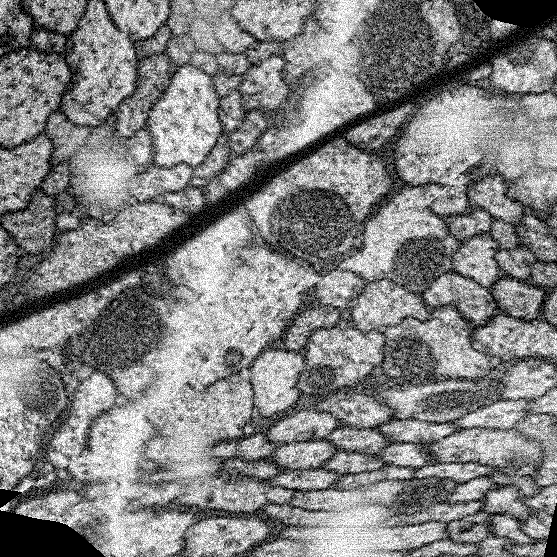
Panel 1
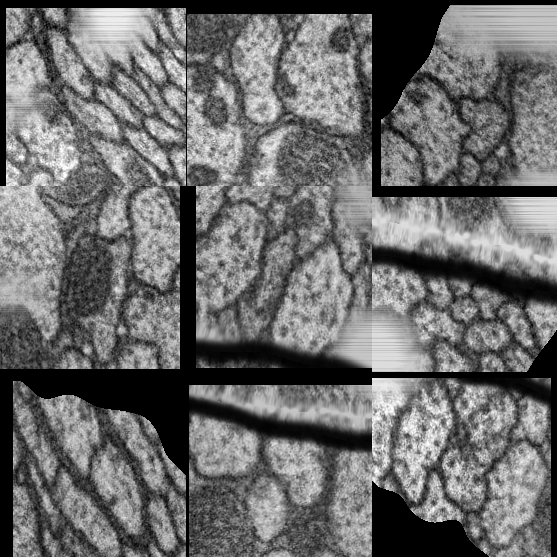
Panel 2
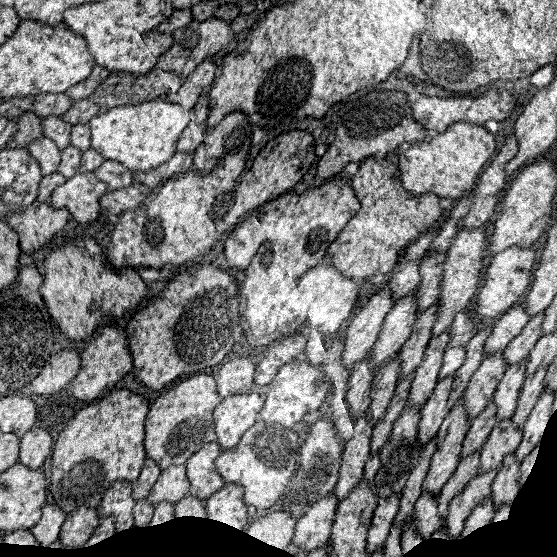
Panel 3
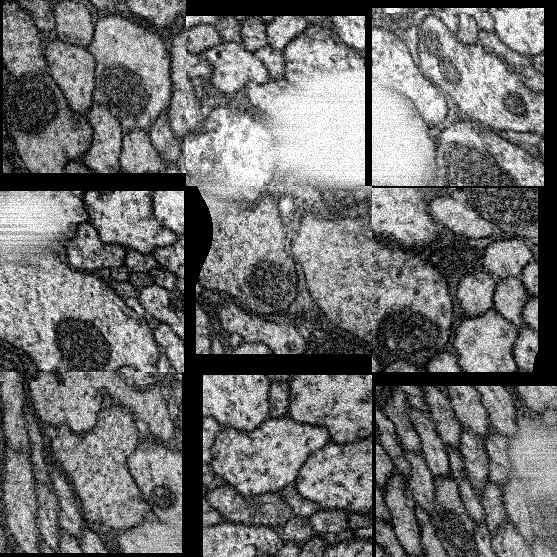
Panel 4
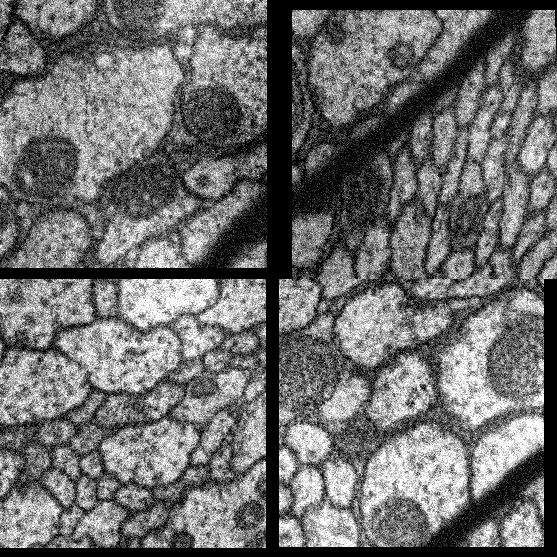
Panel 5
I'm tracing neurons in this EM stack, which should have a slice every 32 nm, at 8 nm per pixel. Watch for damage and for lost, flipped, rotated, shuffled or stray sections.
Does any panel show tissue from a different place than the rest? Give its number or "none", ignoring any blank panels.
none

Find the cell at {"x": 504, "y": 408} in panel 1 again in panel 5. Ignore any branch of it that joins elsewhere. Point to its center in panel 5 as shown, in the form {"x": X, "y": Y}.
{"x": 375, "y": 254}

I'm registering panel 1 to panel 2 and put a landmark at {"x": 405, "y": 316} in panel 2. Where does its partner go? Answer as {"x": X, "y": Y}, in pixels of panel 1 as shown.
{"x": 471, "y": 179}

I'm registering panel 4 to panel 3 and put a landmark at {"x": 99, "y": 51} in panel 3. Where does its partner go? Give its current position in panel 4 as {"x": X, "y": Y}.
{"x": 291, "y": 468}

